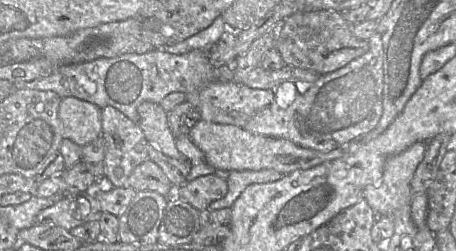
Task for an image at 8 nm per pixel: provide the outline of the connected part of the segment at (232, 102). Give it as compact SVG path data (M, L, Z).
M378 32L374 33L368 40L369 49L368 51L363 54L362 56L350 61L345 66L335 70L332 73L321 75L321 77L314 82L309 88L307 88L303 93L299 93L298 89L295 89L294 98L290 99L290 90L285 91L284 93L278 92L278 90L272 89L254 89L250 88L243 84L237 84L229 81L219 81L216 80L214 77L214 67L210 62L210 54L208 52L196 49L192 50L188 53L176 55L165 51L164 49L153 49L144 54L136 54L136 53L127 53L123 54L118 57L113 58L100 58L93 61L87 61L83 63L73 64L73 65L61 65L55 69L55 71L47 76L38 78L33 81L18 81L16 83L18 88L27 88L27 89L34 89L39 91L52 91L58 94L62 99L66 97L76 97L80 100L84 100L90 103L97 105L98 108L102 109L107 106L111 106L122 112L126 117L128 117L134 123L139 124L139 114L138 114L138 106L145 101L151 101L154 103L161 103L161 101L170 93L173 92L182 92L186 95L186 101L191 103L195 106L201 114L201 119L217 124L229 124L234 125L239 128L242 128L248 132L264 135L268 137L274 138L282 138L287 139L301 147L309 148L321 152L328 152L337 148L346 148L352 142L359 140L364 135L368 134L370 131L376 128L378 125L382 114L383 114L383 89L384 89L384 46L381 39L381 36Z

